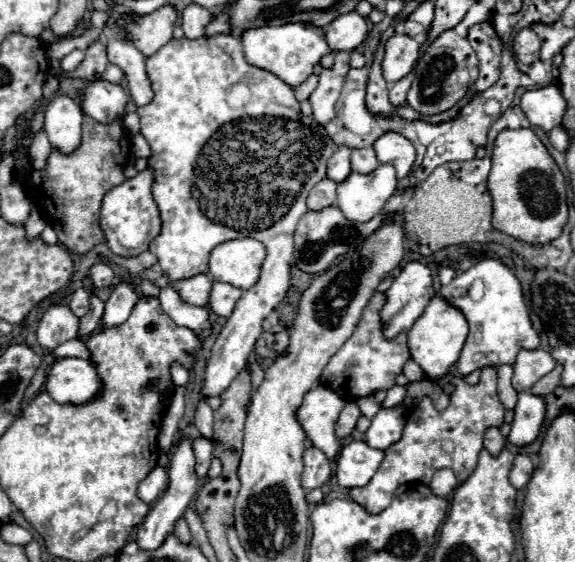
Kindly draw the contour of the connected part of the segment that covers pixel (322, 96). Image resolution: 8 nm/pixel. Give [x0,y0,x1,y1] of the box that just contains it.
[310,51,350,123]

